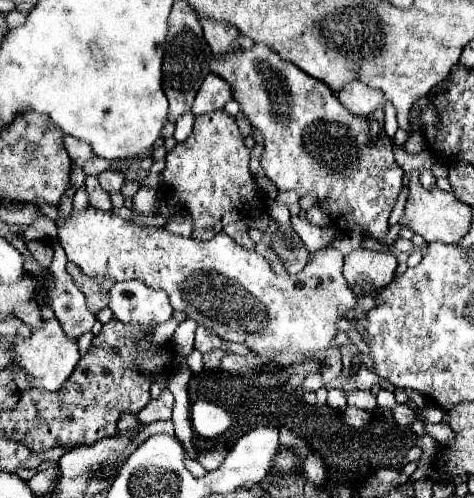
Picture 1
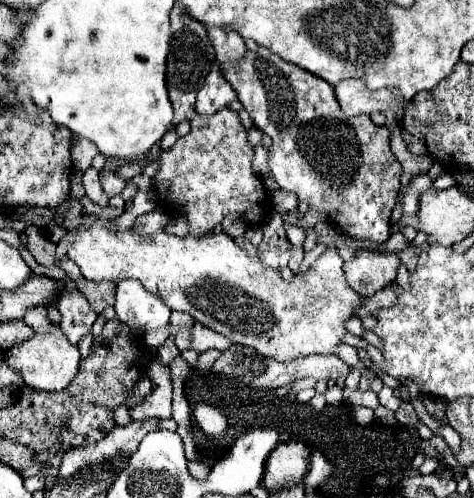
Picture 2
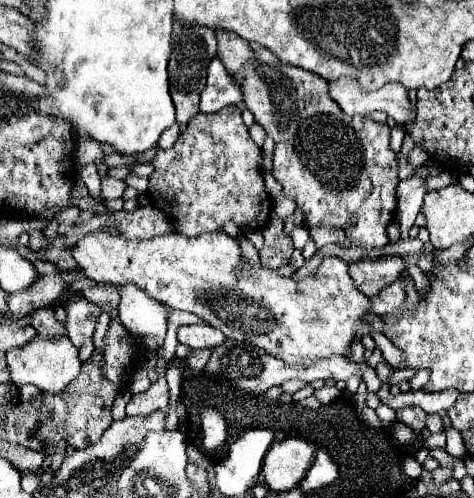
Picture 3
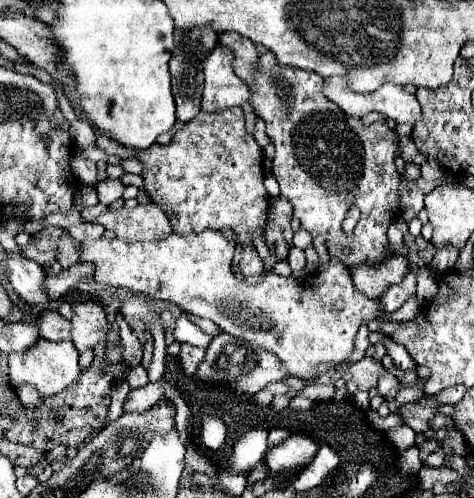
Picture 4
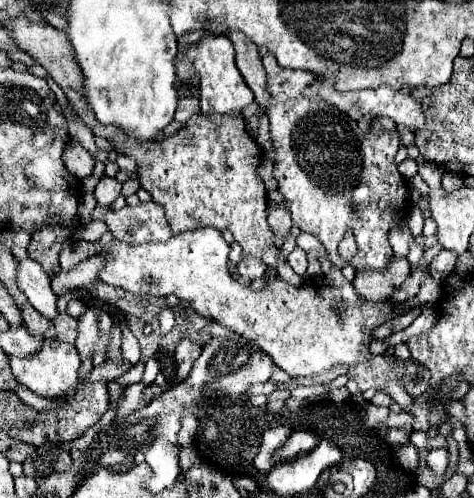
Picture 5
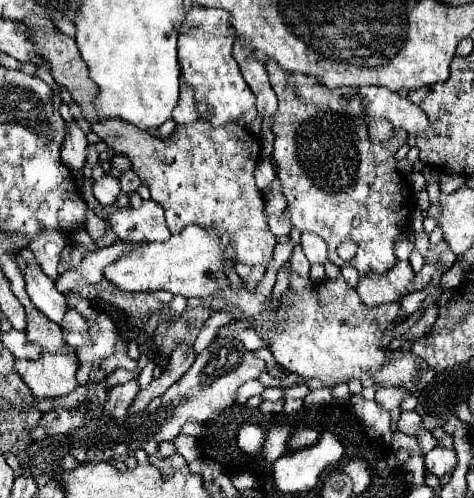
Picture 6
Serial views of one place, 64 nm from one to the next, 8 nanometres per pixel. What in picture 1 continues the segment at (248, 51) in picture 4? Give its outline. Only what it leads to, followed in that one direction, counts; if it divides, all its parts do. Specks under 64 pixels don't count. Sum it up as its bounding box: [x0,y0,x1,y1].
[198,16,238,54]

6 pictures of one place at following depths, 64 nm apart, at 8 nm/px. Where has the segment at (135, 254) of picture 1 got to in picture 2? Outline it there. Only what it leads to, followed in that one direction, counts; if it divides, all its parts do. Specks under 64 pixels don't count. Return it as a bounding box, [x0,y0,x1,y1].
[68,214,362,363]

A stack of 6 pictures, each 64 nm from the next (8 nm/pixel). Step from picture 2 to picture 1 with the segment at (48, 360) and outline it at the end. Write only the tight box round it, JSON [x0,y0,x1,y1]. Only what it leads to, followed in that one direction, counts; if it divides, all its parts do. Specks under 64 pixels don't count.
[14,318,80,392]

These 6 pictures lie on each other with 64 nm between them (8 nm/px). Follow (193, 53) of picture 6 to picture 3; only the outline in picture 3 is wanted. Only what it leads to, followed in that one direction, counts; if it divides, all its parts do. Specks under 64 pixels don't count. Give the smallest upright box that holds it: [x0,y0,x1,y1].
[200,58,242,114]

